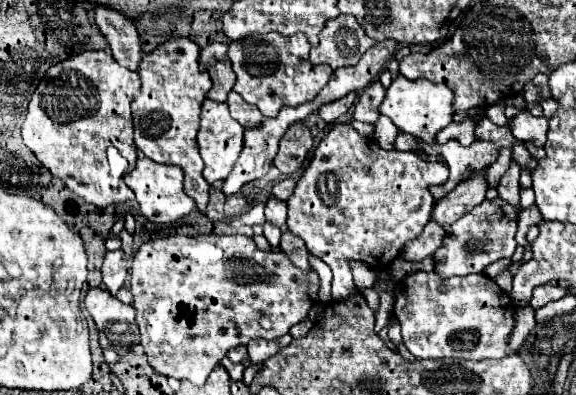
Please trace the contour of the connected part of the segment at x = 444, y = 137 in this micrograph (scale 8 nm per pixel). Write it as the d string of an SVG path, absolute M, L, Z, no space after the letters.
M461 122L461 124L449 124L445 126L441 132L437 132L437 144L445 144L451 138L457 138L463 146L473 144L475 136L473 136L473 122Z

